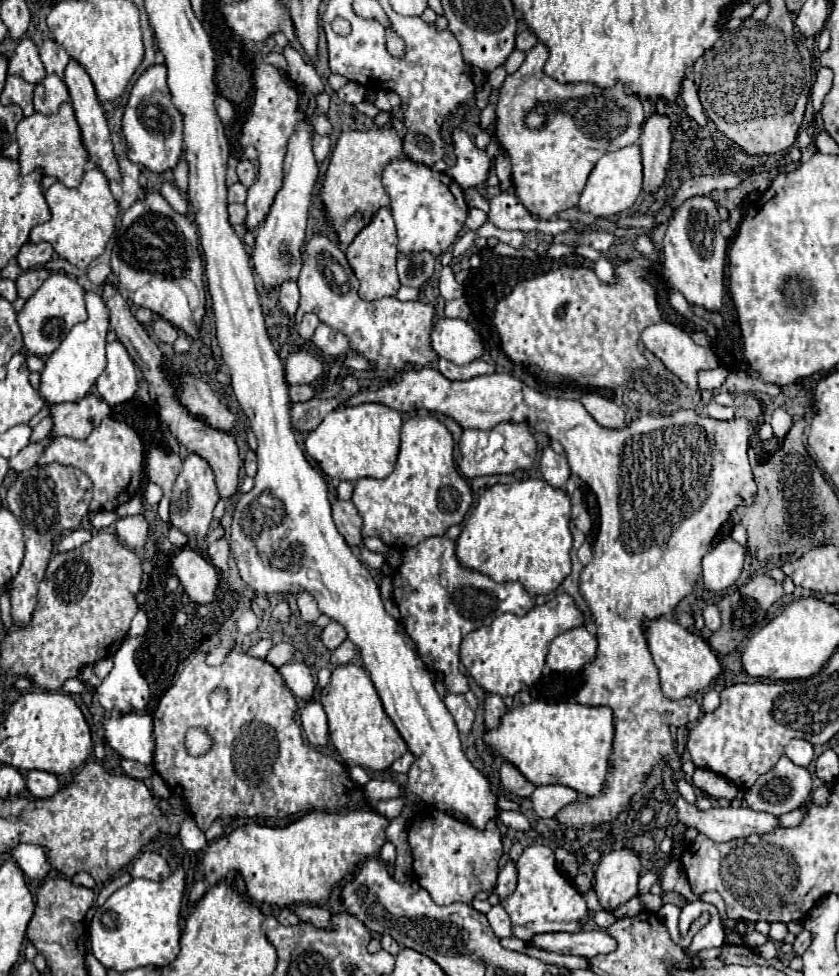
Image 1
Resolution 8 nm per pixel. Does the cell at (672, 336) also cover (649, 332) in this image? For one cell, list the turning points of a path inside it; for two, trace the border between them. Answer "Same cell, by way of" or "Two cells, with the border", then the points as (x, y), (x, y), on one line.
Same cell, by way of (661, 332)

